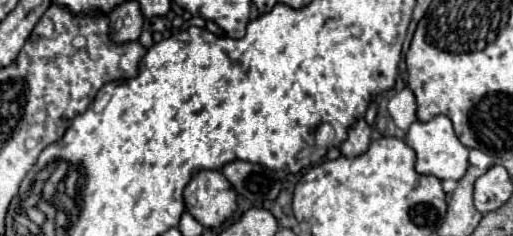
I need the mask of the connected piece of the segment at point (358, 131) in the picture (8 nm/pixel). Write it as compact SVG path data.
M357 120L349 128L347 140L339 144L339 150L345 158L355 158L355 156L367 152L369 144L371 144L371 126L365 120Z

